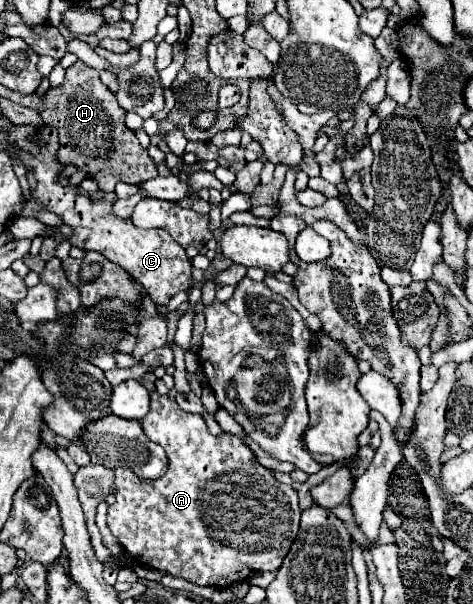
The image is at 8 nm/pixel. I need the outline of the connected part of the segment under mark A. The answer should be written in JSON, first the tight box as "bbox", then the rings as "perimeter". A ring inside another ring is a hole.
{"bbox":[107,392,301,588],"perimeter":[[[151,392],[151,410],[149,414],[141,420],[141,426],[147,434],[147,438],[151,438],[153,442],[161,444],[163,450],[167,452],[167,460],[169,460],[169,470],[157,478],[157,480],[143,480],[139,478],[131,468],[117,468],[115,470],[115,494],[117,494],[117,500],[115,504],[109,506],[109,512],[107,512],[107,524],[109,524],[109,530],[111,534],[123,544],[123,548],[139,558],[145,566],[151,566],[155,570],[161,570],[161,572],[167,572],[171,576],[179,576],[179,578],[185,578],[189,582],[195,582],[199,586],[213,586],[213,588],[227,588],[235,582],[243,582],[247,580],[249,574],[253,572],[277,572],[283,558],[287,556],[287,550],[291,548],[291,542],[295,540],[297,532],[299,532],[299,518],[301,518],[301,508],[299,508],[299,498],[297,498],[297,492],[287,486],[287,484],[281,484],[279,480],[275,480],[275,476],[271,474],[271,470],[263,468],[255,454],[233,434],[227,434],[223,432],[221,436],[211,436],[209,430],[207,430],[207,424],[205,420],[199,416],[199,414],[191,414],[191,412],[185,412],[179,408],[179,404],[175,400],[169,400],[167,396],[161,396],[157,392]]]}

